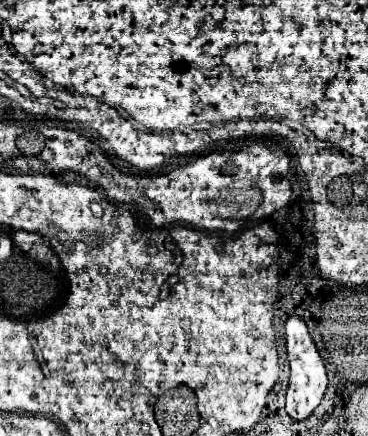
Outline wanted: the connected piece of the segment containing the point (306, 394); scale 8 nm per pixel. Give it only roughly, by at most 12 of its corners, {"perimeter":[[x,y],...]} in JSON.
{"perimeter":[[286,320],[286,412],[304,420],[328,376],[304,320]]}

